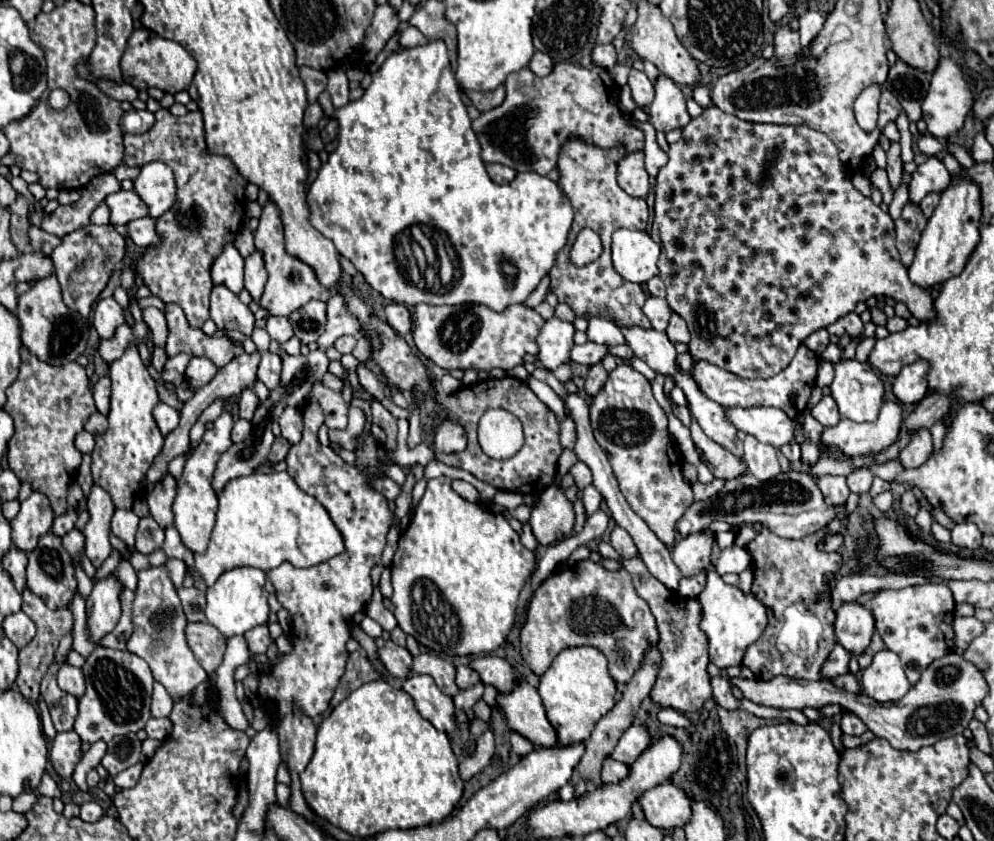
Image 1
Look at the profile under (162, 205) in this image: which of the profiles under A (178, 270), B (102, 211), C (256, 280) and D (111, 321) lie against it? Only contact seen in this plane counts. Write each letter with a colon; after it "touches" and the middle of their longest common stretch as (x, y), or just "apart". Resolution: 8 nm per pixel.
A: touches (173, 180)
B: apart
C: apart
D: apart

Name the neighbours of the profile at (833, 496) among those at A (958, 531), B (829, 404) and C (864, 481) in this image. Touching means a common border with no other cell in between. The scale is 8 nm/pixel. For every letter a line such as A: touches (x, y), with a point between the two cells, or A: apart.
A: apart
B: apart
C: touches (847, 485)

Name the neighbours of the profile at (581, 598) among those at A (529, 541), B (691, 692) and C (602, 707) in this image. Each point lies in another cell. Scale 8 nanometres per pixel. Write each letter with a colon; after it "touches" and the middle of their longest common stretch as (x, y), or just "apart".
A: apart
B: touches (643, 600)
C: touches (591, 646)

